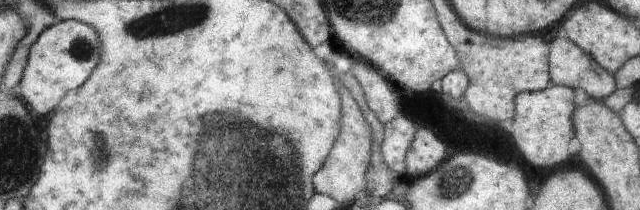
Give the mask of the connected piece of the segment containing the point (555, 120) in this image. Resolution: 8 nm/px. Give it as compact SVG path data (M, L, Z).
M568 86L546 87L544 91L525 91L517 95L518 119L514 119L510 131L522 155L534 167L558 167L568 161L568 143L574 137L570 115L576 112L572 97L574 91Z

